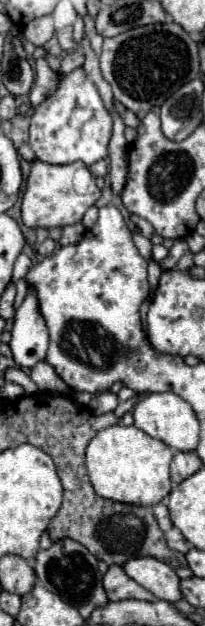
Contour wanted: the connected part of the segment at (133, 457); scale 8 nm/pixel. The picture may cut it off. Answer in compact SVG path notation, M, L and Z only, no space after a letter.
M116 424L100 430L90 440L86 448L86 468L98 496L124 504L152 506L170 494L172 456L172 450L164 442L148 436L136 426Z

